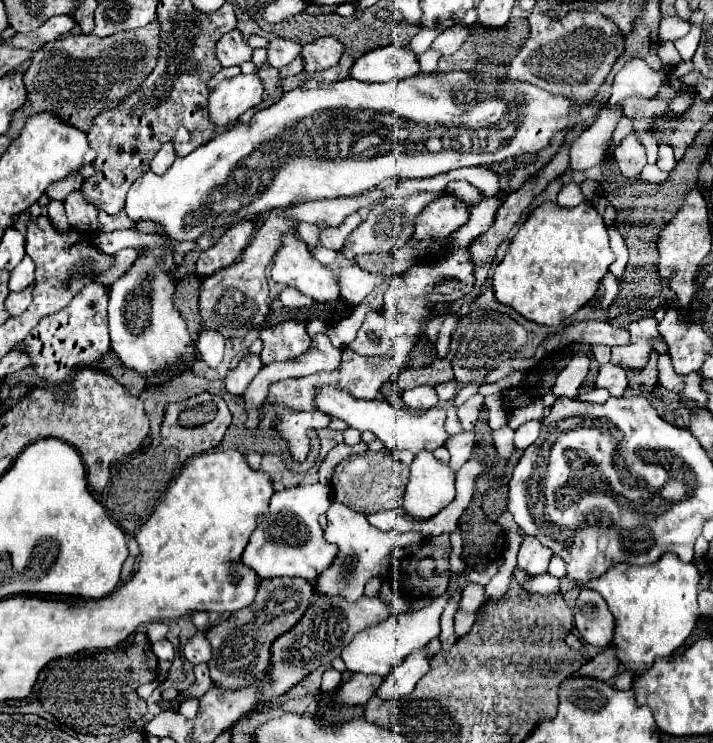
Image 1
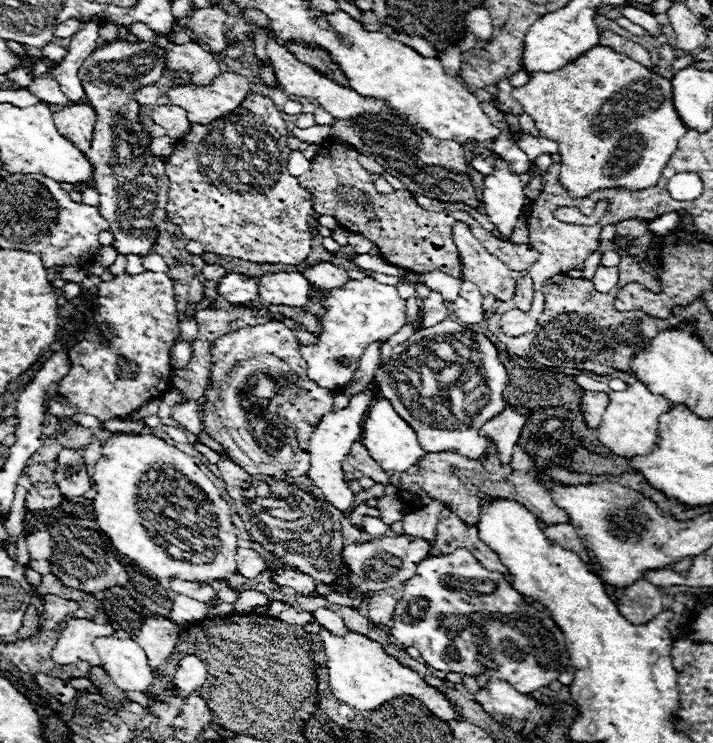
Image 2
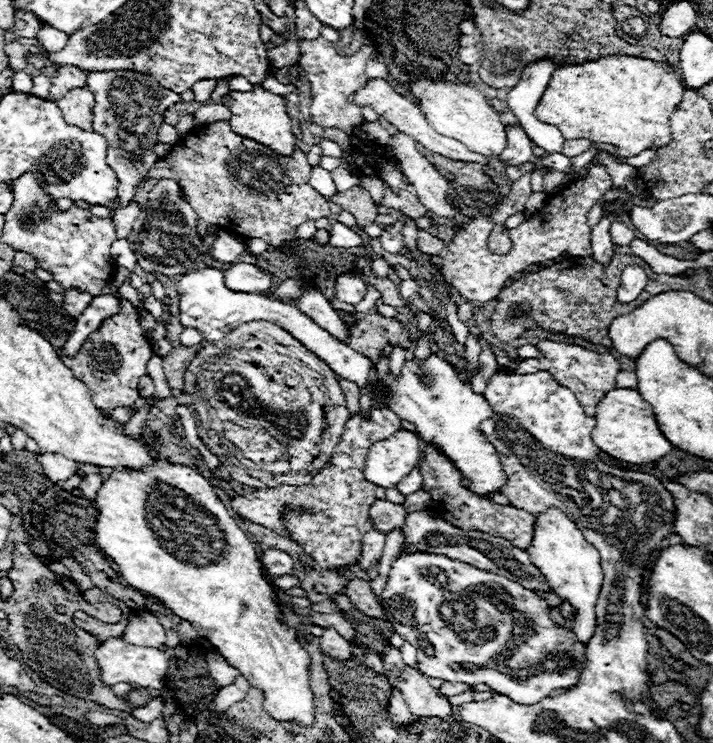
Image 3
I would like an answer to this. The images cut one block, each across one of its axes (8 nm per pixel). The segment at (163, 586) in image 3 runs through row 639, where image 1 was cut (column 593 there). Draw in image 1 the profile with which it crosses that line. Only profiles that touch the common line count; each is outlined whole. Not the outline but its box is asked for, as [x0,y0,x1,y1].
[492,200,614,326]

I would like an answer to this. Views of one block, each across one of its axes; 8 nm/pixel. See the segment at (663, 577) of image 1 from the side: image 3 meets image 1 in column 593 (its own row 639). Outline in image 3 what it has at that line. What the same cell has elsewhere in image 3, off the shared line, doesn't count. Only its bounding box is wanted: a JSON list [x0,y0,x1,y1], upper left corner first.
[526,508,602,642]

